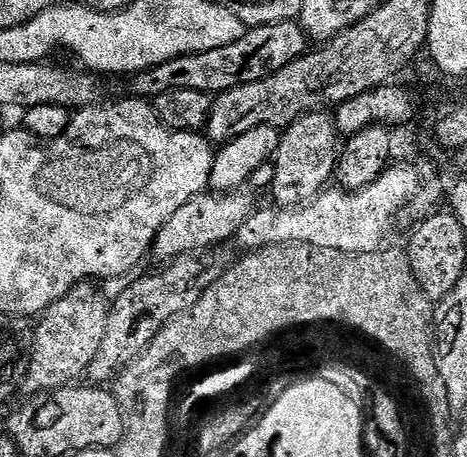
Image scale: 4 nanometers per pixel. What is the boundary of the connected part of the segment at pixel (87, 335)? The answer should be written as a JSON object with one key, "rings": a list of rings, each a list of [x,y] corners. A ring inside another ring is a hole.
{"rings":[[[91,281],[79,283],[69,294],[44,311],[38,320],[30,365],[21,388],[24,396],[35,397],[68,387],[88,372],[103,340],[110,310],[108,298],[105,299],[96,287]]]}

